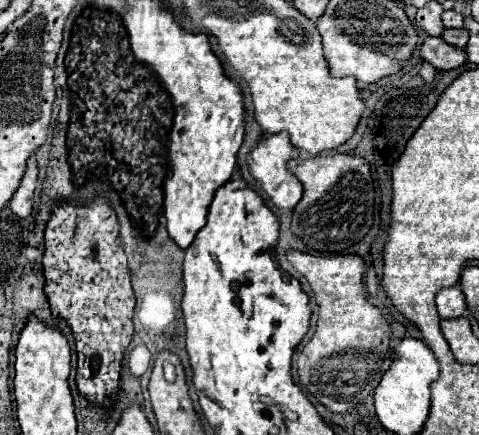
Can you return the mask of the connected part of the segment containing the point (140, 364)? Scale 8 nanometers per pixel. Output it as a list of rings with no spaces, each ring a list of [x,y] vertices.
[[[136,346],[130,354],[130,360],[128,360],[128,366],[132,370],[132,374],[144,374],[148,370],[152,362],[152,354],[146,346]]]

